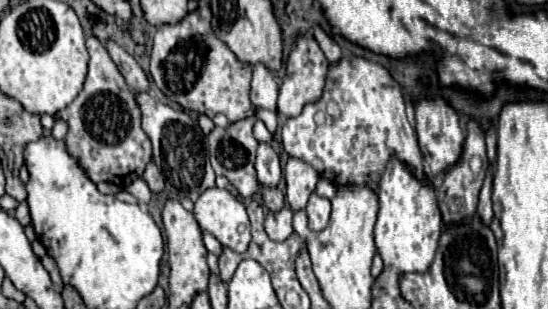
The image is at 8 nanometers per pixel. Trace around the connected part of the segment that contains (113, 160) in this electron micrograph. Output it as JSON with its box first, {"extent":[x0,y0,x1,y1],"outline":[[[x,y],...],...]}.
{"extent":[60,37,152,187],"outline":[[[90,37],[86,39],[86,47],[90,61],[84,89],[60,113],[60,117],[68,123],[66,147],[70,155],[80,159],[80,165],[86,169],[94,183],[108,181],[120,187],[128,187],[134,179],[142,177],[144,167],[152,161],[150,139],[140,127],[140,107],[136,97],[108,55],[106,45],[96,37]]]}

